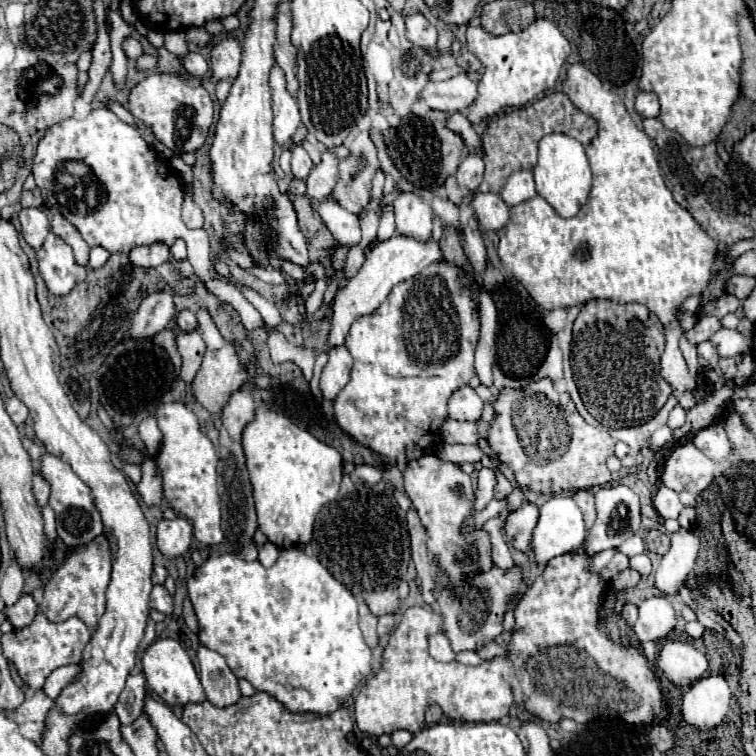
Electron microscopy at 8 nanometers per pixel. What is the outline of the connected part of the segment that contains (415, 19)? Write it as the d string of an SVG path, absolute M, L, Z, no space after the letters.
M421 13L405 15L405 33L411 43L425 47L425 49L431 49L431 51L435 49L437 29L425 19L425 15L421 15Z

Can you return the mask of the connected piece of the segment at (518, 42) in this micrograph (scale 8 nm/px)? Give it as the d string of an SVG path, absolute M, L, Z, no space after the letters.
M535 19L529 27L525 27L519 33L505 33L505 35L491 35L481 26L469 26L466 31L467 47L483 64L485 75L479 81L479 97L475 101L475 105L471 105L467 119L471 123L481 123L481 119L495 115L499 109L503 107L523 107L532 103L534 99L538 99L545 95L547 89L553 90L559 71L571 51L569 41L565 39L565 35L557 29L557 25L553 25L547 19Z

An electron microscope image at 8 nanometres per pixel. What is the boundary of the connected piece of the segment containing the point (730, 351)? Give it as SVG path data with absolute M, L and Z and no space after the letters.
M725 327L719 329L711 337L711 341L721 357L743 357L753 351L753 335L743 335L739 331L731 331Z

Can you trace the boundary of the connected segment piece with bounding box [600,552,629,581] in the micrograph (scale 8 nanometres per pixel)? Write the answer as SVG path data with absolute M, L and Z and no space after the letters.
M618 552L611 561L600 571L600 577L605 581L610 581L616 574L629 568L629 558Z

